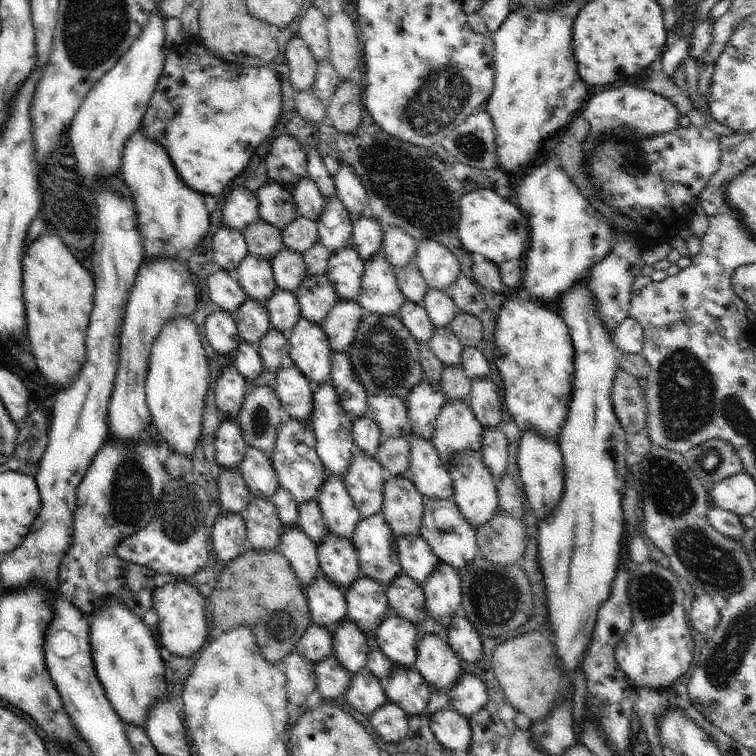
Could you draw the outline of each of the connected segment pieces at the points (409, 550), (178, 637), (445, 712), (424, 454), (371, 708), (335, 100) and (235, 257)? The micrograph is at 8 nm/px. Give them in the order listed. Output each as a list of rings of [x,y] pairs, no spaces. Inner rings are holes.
[[[419,533],[408,534],[397,539],[397,549],[401,574],[410,576],[416,584],[423,586],[440,563],[428,542]]]
[[[173,579],[162,588],[156,587],[152,594],[152,603],[158,611],[160,622],[158,622],[157,632],[164,649],[170,650],[172,654],[186,657],[192,657],[203,649],[209,637],[204,611],[206,604],[205,599],[192,584]]]
[[[450,707],[431,714],[429,727],[436,740],[452,752],[468,752],[472,740],[469,719]]]
[[[410,432],[410,464],[406,470],[414,486],[426,498],[452,499],[454,482],[434,444],[428,438]]]
[[[368,668],[351,676],[350,686],[345,694],[348,704],[358,712],[372,716],[387,701],[384,683]]]
[[[343,80],[330,102],[326,104],[327,123],[339,133],[355,134],[360,131],[363,90],[360,85]]]
[[[221,227],[215,233],[212,250],[214,262],[222,271],[230,273],[235,273],[242,260],[249,254],[243,233],[227,227]]]

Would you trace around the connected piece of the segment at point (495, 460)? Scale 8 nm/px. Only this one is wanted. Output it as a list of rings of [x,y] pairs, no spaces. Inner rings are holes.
[[[498,426],[483,428],[482,446],[480,446],[482,460],[490,468],[490,474],[494,476],[496,484],[508,466],[507,447],[508,440]]]

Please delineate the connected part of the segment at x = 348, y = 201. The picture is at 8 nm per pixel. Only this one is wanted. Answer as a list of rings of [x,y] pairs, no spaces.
[[[340,162],[336,175],[332,177],[335,183],[337,198],[348,210],[353,223],[368,210],[367,193],[358,176],[350,166]]]

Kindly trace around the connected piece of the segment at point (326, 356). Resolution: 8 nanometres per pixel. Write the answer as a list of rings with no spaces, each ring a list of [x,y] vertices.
[[[301,318],[299,324],[294,326],[288,343],[291,347],[288,361],[300,370],[300,373],[312,383],[312,386],[324,385],[331,381],[330,376],[334,351],[328,343],[328,338],[322,326],[312,325],[312,322]]]

